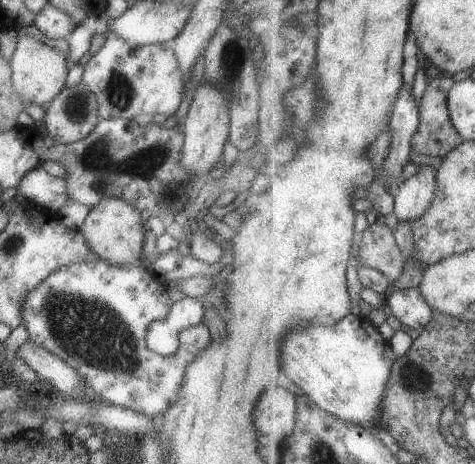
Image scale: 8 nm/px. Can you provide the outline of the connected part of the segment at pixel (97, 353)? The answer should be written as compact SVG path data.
M102 259L97 263L74 263L72 266L61 268L49 274L49 277L44 282L41 282L40 286L37 286L28 294L28 298L24 303L24 310L22 311L22 324L27 327L30 335L29 339L32 342L35 342L38 346L43 346L46 350L61 358L66 364L69 364L81 376L84 384L93 388L102 400L132 409L137 413L143 413L149 418L155 418L155 416L163 415L179 399L180 391L184 384L185 368L193 362L193 358L197 358L199 352L206 350L209 342L211 342L209 328L204 323L200 323L195 327L184 329L178 335L179 346L168 355L156 354L146 346L145 338L149 324L156 320L163 320L167 309L171 306L168 291L168 286L165 284L164 279L153 277L143 266L111 265L108 261Z

